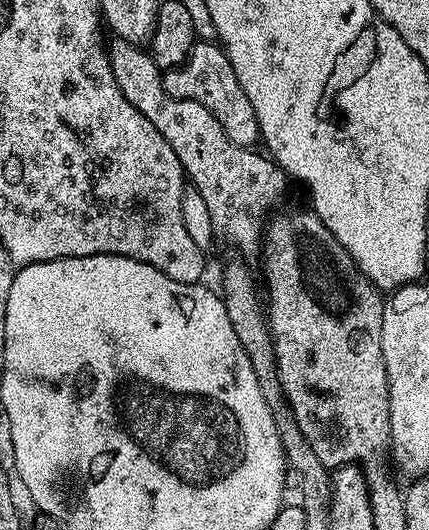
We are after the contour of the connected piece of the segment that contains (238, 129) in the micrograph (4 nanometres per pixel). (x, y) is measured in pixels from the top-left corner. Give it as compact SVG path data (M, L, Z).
M196 42L180 67L168 67L163 71L163 84L165 93L169 93L174 99L192 99L205 105L205 109L209 109L209 113L217 117L221 129L225 129L225 137L229 137L233 145L254 148L255 142L260 142L257 113L253 113L253 105L249 97L245 97L245 89L241 89L237 73L233 73L233 65L218 42Z

